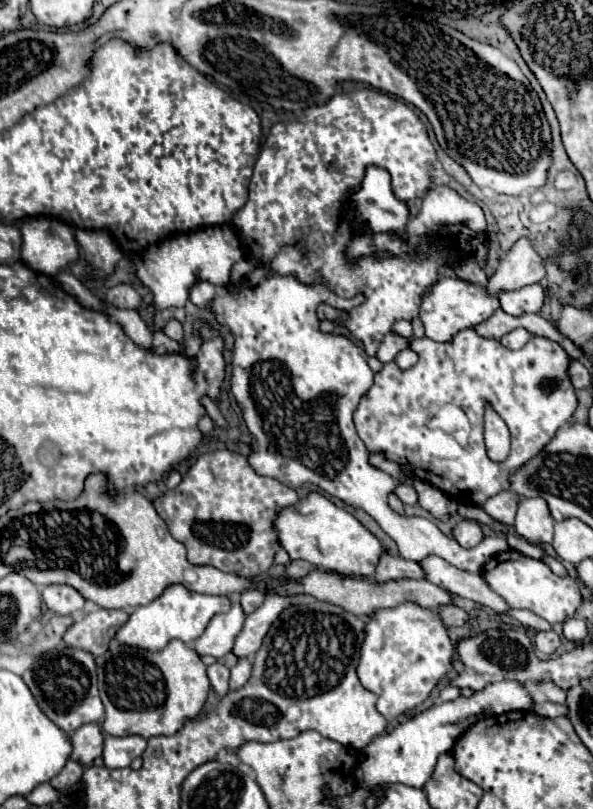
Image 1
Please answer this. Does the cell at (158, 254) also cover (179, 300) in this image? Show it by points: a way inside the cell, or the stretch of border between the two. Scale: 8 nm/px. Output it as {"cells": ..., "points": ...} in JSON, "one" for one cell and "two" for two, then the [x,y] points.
{"cells":"one","points":[[173,277]]}

